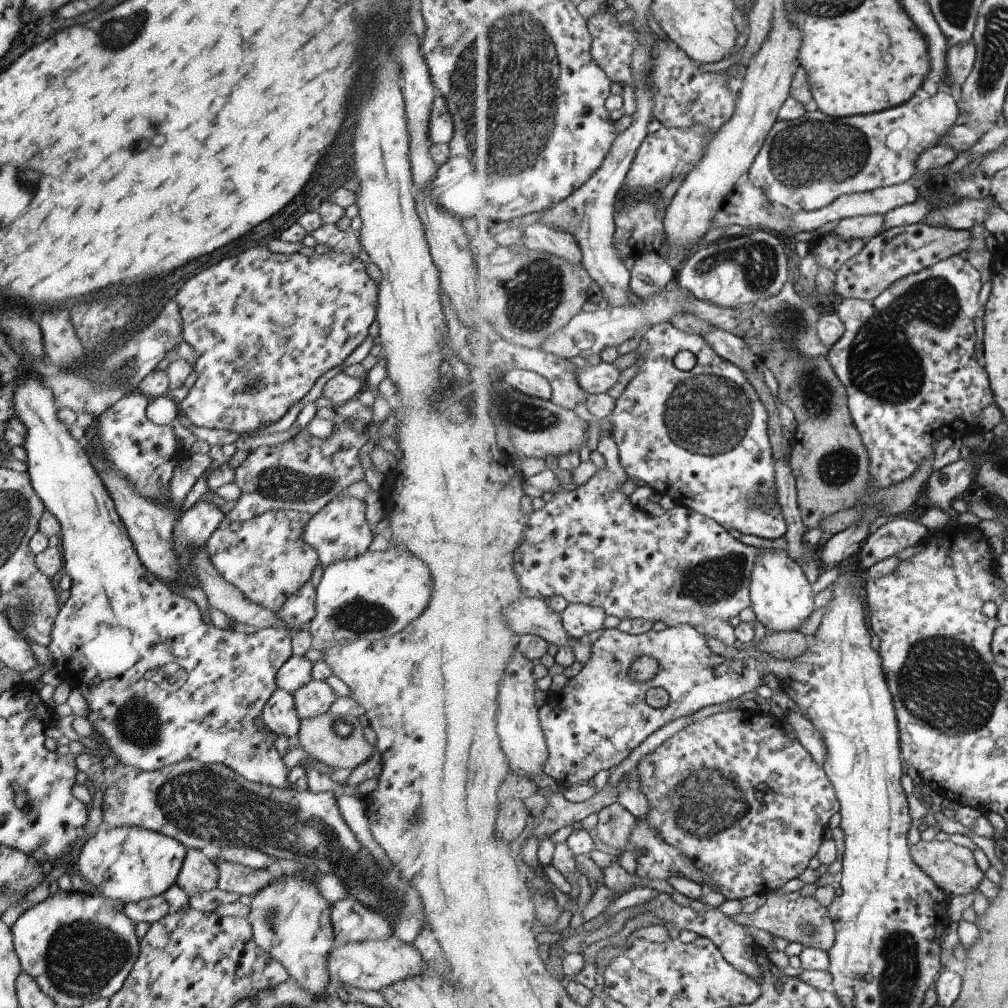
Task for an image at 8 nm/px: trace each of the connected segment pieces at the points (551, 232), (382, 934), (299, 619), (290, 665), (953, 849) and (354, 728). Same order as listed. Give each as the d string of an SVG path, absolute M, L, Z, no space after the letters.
M540 220L523 229L527 249L560 256L572 265L583 264L583 251L571 233L549 226Z
M349 896L330 906L335 944L358 943L392 936L391 923L382 914Z
M307 582L288 597L275 614L289 630L307 628L308 622L314 617L315 597L315 589Z
M291 655L278 669L274 678L276 688L292 695L311 679L312 664L303 656Z
M922 840L919 844L911 847L916 863L951 896L951 899L976 892L981 880L987 877L985 870L977 866L974 850L969 850L969 848L959 846L951 841L936 840L931 842Z
M330 711L310 719L301 719L298 724L296 745L319 762L322 762L332 770L339 768L354 769L369 758L375 751L372 740L361 725L357 717L352 715L337 715Z

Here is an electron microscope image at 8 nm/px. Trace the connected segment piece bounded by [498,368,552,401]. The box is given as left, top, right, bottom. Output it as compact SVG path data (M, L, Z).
M515 368L508 373L498 374L498 376L505 380L507 385L527 396L546 401L552 400L550 380L535 371Z

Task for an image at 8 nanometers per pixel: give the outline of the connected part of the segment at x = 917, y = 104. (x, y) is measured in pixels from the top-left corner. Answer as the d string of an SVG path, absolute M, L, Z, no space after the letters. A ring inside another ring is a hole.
M947 88L935 96L911 100L887 110L845 118L829 117L819 110L790 123L778 120L749 172L749 180L766 194L771 203L789 207L794 213L819 211L833 204L841 195L869 192L911 181L918 173L916 160L930 146L936 145L953 127L961 124L958 100Z

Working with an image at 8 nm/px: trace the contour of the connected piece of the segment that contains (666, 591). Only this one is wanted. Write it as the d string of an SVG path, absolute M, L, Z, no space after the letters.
M610 433L609 436L603 438L598 443L597 450L604 457L605 466L600 468L587 484L578 486L573 491L562 491L554 494L553 498L542 509L536 510L530 516L528 526L525 527L521 548L517 548L516 552L516 573L522 584L525 596L536 596L545 600L553 598L553 596L562 596L569 603L602 606L606 610L607 615L616 616L620 620L625 620L626 618L644 618L651 620L653 623L659 620L669 627L690 624L695 628L699 628L706 618L728 620L729 618L739 616L745 608L752 606L752 596L750 595L752 572L756 567L758 557L762 555L763 549L743 544L741 540L733 538L728 530L722 524L719 524L719 522L715 522L713 518L699 514L699 512L695 512L695 510L691 510L680 503L677 503L677 506L666 511L660 517L653 517L651 514L647 514L645 510L635 507L632 503L632 498L627 496L625 492L621 492L623 484L630 479L630 476L621 462L620 450L616 440L613 438L613 434Z

